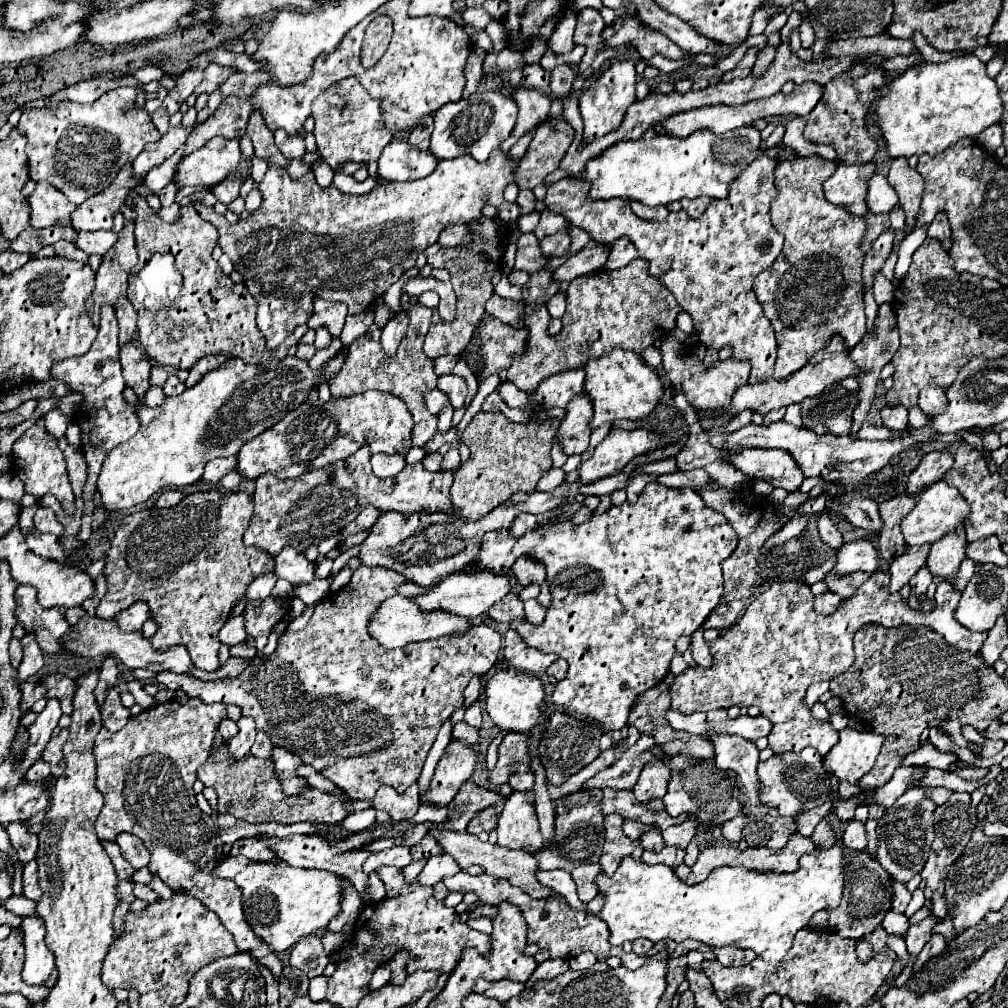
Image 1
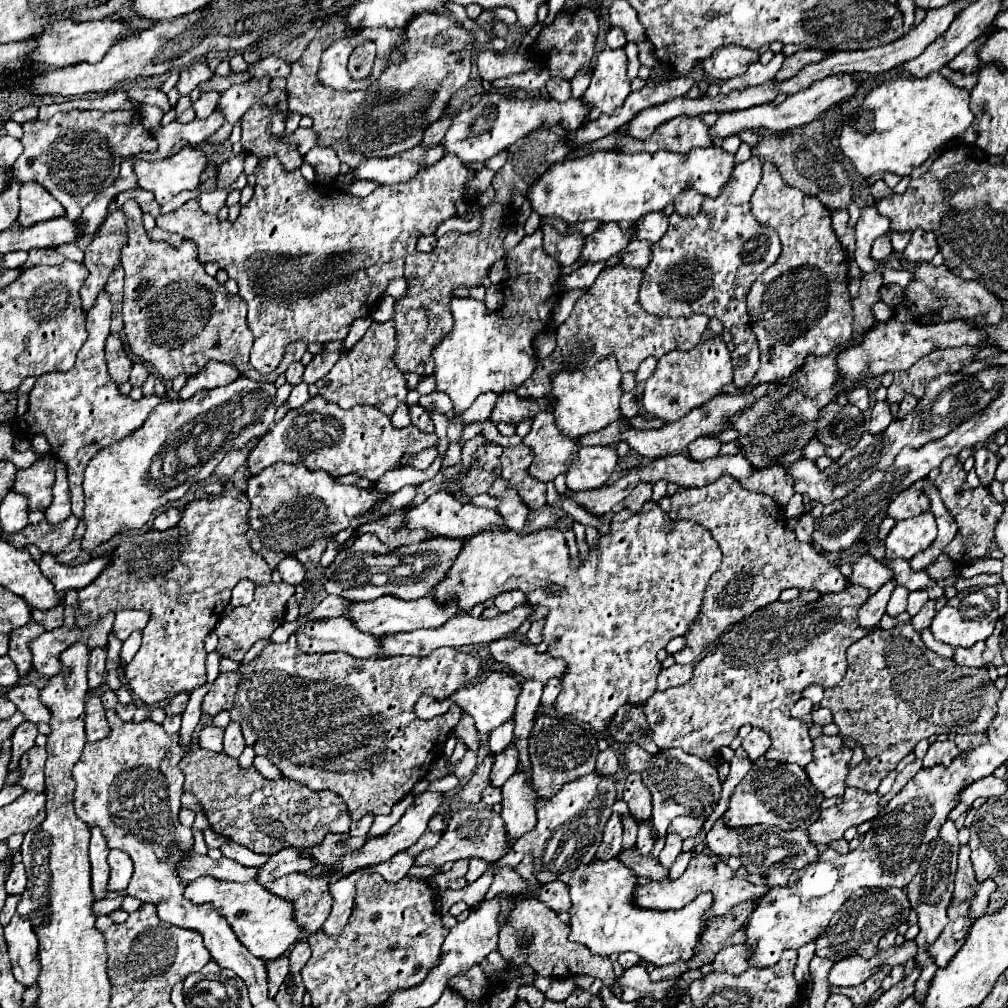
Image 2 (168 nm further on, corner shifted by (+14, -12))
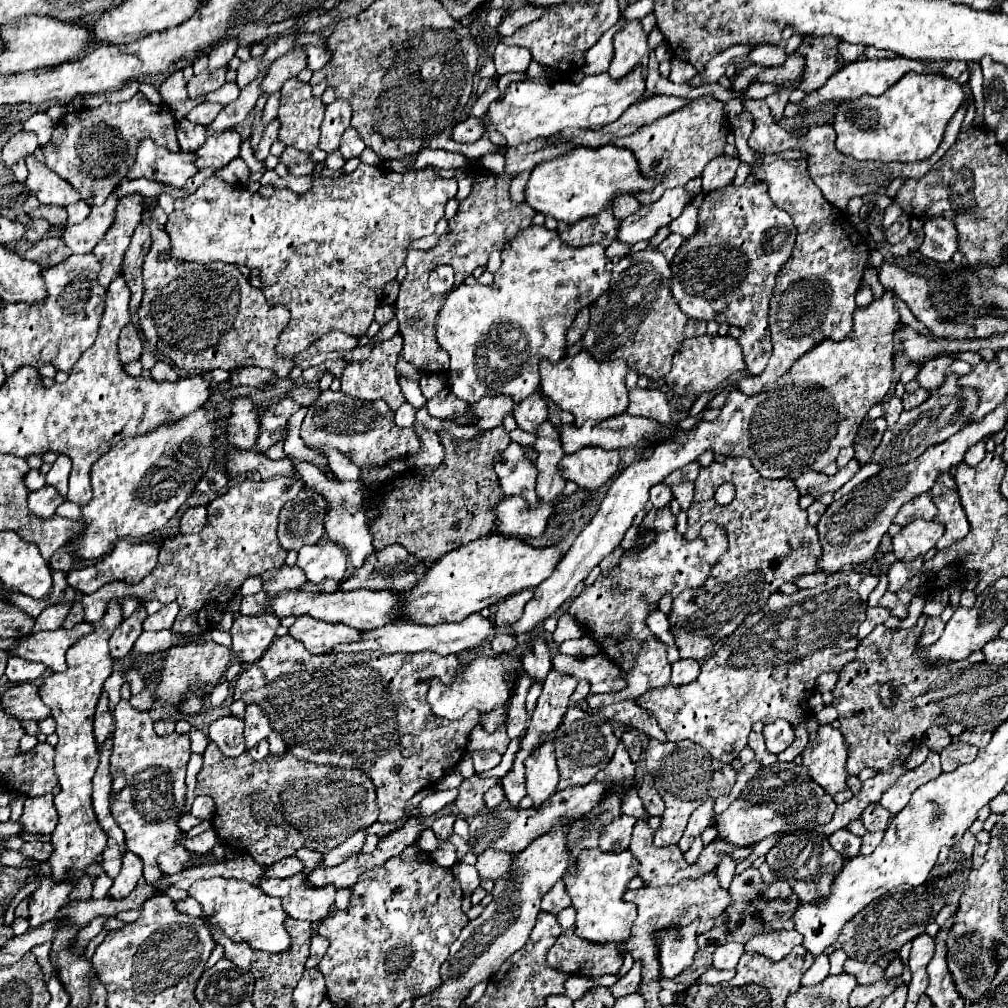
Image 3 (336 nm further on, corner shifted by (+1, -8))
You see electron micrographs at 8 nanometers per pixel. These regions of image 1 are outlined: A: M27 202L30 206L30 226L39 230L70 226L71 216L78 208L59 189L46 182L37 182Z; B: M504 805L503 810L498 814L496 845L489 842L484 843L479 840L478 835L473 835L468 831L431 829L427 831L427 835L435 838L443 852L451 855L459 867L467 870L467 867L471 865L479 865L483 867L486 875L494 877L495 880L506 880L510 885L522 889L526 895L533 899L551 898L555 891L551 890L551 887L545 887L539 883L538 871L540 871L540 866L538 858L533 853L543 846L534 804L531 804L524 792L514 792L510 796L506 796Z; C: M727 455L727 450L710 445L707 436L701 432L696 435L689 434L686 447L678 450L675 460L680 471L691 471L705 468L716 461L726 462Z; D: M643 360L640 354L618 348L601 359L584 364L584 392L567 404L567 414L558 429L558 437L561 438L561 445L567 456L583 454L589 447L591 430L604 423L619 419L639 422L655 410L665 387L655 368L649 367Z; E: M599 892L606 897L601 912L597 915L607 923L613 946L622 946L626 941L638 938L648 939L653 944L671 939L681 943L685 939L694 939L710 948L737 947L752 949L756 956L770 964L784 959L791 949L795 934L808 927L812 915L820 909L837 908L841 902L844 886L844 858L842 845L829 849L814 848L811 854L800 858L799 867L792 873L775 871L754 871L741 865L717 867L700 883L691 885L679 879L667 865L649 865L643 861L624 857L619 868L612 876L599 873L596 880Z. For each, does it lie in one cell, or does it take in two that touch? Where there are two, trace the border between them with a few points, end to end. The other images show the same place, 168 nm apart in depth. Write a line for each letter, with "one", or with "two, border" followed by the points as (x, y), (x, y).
A: one
B: two, border (496, 845), (498, 844), (505, 849), (520, 849), (524, 852), (533, 851)
C: one
D: two, border (584, 392), (588, 394), (592, 403), (592, 416), (588, 423), (592, 429)
E: one

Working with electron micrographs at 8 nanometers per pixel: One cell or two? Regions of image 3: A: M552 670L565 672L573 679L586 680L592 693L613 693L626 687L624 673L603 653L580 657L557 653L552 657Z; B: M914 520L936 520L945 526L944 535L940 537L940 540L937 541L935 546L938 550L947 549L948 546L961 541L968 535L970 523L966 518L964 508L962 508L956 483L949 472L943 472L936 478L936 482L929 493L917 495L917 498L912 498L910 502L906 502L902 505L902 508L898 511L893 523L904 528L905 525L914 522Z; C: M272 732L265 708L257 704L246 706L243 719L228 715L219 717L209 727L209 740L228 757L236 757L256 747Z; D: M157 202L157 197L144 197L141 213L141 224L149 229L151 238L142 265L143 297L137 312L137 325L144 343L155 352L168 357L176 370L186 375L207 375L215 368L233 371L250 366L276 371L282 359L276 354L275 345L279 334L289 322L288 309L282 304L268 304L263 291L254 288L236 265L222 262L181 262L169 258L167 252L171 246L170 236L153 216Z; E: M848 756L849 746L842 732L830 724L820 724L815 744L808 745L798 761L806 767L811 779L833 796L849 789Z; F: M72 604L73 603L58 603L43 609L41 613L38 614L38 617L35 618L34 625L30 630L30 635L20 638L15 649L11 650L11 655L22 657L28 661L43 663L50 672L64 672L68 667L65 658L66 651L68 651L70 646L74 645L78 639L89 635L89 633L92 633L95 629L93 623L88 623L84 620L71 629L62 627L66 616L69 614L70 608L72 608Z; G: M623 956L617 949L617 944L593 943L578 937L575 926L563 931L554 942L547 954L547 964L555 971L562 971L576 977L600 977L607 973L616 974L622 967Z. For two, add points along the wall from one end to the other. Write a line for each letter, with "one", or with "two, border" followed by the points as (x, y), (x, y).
A: one
B: two, border (930, 493), (930, 497), (937, 507), (934, 519)
C: two, border (243, 719), (242, 733), (244, 745), (247, 749)
D: one
E: one
F: two, border (61, 627), (45, 630), (30, 634)
G: one

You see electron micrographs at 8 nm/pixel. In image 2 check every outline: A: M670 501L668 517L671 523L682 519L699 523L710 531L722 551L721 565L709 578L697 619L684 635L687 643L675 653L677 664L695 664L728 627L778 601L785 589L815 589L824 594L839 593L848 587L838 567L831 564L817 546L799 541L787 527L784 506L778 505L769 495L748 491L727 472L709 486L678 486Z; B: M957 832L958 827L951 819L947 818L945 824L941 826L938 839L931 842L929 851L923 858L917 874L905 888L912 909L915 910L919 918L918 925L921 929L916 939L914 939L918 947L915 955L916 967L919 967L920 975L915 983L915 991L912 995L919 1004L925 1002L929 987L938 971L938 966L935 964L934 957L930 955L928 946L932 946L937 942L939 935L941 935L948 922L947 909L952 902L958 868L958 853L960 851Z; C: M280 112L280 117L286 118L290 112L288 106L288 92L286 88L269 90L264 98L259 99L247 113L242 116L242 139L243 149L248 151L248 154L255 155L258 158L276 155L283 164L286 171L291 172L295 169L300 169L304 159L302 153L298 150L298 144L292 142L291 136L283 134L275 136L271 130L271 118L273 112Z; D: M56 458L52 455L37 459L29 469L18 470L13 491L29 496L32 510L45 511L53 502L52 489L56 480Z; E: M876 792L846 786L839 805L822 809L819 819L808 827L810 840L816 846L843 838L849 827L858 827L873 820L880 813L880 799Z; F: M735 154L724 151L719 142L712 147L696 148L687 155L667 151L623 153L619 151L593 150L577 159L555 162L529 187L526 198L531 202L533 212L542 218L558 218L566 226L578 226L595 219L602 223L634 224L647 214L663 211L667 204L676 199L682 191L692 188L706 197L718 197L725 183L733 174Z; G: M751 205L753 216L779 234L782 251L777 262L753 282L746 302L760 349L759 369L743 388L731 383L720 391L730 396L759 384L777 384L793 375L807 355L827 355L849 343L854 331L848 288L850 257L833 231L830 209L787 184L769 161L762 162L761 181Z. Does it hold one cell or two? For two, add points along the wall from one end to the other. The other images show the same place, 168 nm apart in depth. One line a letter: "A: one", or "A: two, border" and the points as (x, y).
A: one
B: one
C: one
D: one
E: one
F: one
G: one

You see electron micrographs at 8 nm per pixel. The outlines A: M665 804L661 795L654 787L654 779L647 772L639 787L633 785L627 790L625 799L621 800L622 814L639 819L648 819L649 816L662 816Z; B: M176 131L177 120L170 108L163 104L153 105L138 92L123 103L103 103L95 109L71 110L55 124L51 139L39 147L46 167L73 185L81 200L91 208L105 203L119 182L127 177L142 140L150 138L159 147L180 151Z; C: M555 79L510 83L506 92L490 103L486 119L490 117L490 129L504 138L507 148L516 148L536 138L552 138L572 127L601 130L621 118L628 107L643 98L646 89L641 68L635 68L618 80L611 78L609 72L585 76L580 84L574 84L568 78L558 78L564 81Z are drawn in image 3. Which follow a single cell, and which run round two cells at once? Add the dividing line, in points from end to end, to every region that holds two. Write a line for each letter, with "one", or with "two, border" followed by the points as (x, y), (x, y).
A: two, border (637, 787), (636, 792), (645, 811), (649, 815)
B: one
C: one

